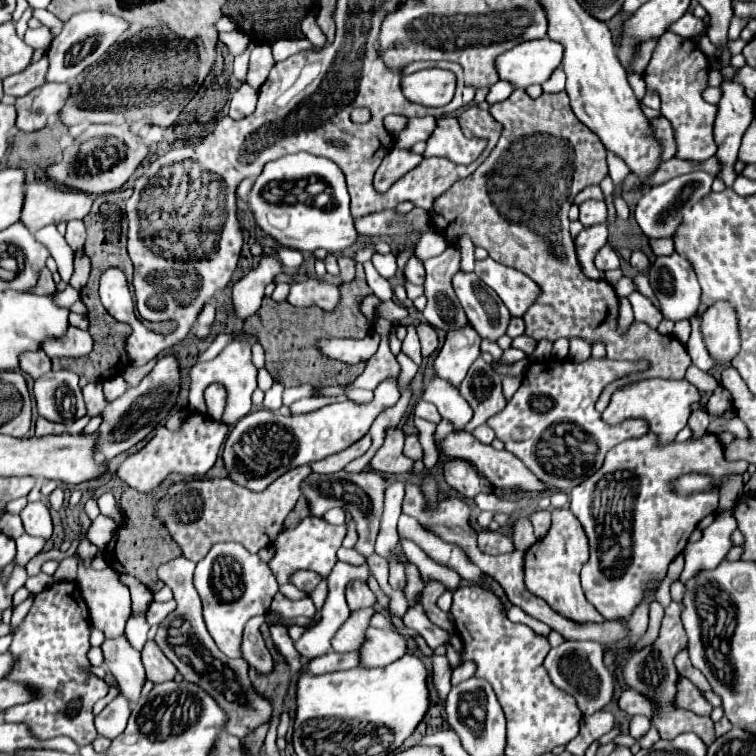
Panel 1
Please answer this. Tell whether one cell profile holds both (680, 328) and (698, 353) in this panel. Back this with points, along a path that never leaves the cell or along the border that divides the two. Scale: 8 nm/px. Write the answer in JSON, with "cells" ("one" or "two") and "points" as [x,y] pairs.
{"cells":"two","points":[[686,346],[691,337],[692,331],[690,320]]}

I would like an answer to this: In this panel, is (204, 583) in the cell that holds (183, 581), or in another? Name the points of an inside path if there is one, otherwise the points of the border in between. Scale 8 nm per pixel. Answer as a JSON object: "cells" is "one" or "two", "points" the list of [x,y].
{"cells":"two","points":[[196,564],[194,586],[202,601],[202,616],[207,631],[211,634],[213,641],[219,646],[219,649],[227,657],[233,658]]}

